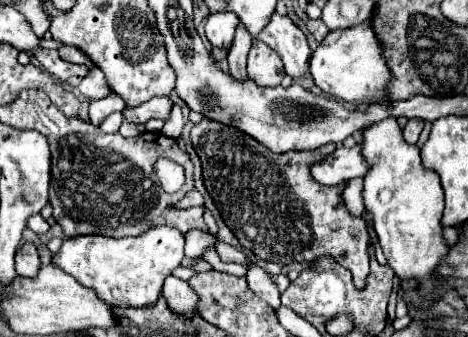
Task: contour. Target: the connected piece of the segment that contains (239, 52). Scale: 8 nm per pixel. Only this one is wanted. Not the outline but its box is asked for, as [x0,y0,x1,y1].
[229,24,253,80]

